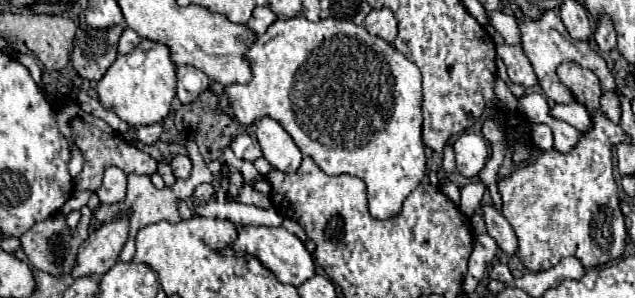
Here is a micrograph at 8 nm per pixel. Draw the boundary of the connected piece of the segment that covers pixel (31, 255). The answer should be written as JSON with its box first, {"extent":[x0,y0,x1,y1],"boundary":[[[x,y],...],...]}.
{"extent":[19,207,93,279],"boundary":[[[83,207],[81,209],[81,221],[75,229],[69,229],[63,215],[53,215],[41,223],[35,223],[25,235],[19,237],[21,241],[21,247],[29,259],[29,263],[33,267],[37,267],[39,271],[45,271],[53,277],[59,277],[59,279],[69,279],[69,271],[73,271],[73,263],[77,261],[77,249],[79,245],[87,239],[89,235],[89,227],[91,227],[91,219],[93,219],[93,213],[89,207]]]}

